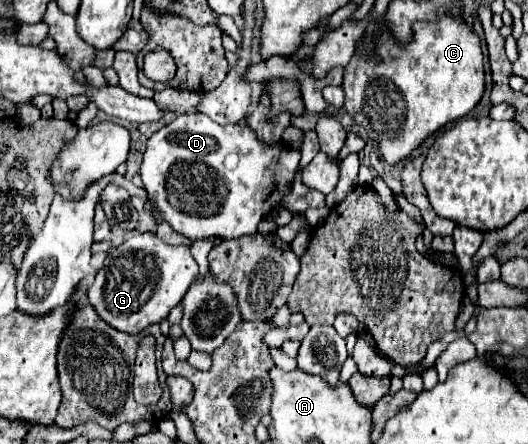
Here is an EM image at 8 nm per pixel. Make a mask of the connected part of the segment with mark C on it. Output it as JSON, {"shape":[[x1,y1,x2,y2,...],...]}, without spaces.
{"shape":[[440,18,440,22,416,22,416,26,412,26,412,42,408,42,408,46,396,46,396,42,392,42,392,34,388,34,388,30,384,30,384,38,380,38,380,46,376,46,376,58,362,60,362,58,352,56,350,64,344,70,344,84,342,86,346,92,346,100,344,100,346,112,368,132,368,136,372,140,380,142,378,152,380,152,382,160,388,164,396,164,396,162,404,160,414,148,418,148,432,132,442,128,446,122,466,116,480,102,482,92,484,92,484,56,482,56,482,48,480,48,480,38,468,28,466,22,456,22,454,18]]}

